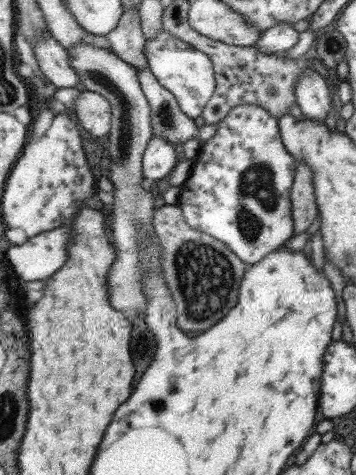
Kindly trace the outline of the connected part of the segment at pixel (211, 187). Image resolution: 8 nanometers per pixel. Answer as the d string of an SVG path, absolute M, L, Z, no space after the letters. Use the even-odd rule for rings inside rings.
M238 105L238 107L234 107L230 111L230 115L226 119L220 119L216 124L218 124L218 133L212 139L204 141L204 145L200 149L200 155L195 158L196 166L192 170L192 175L190 175L190 179L186 181L186 184L182 186L182 193L180 193L181 200L178 201L177 205L183 209L184 216L187 217L187 223L193 229L216 237L219 241L226 243L232 251L235 251L236 255L239 255L240 259L244 260L244 262L254 265L266 258L272 251L284 246L295 235L296 223L291 191L295 185L297 159L285 146L282 133L280 133L280 117L272 117L270 111L266 111L264 107L258 107L258 105Z

